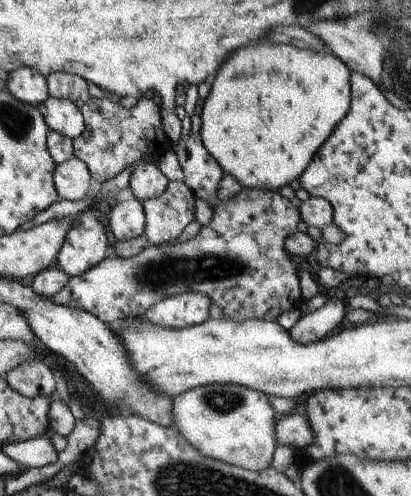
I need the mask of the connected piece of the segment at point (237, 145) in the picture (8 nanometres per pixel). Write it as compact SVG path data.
M256 43L248 47L240 47L238 51L230 53L226 61L218 67L214 81L210 85L208 97L203 101L202 113L200 113L200 130L199 139L206 152L215 160L220 167L223 175L230 175L240 183L241 188L251 189L254 191L275 191L282 186L288 186L291 181L300 177L302 171L306 169L314 153L322 146L322 143L330 136L338 121L346 115L350 105L349 91L350 72L333 54L329 51L310 51L310 49L296 49L292 45L270 45L270 43Z

